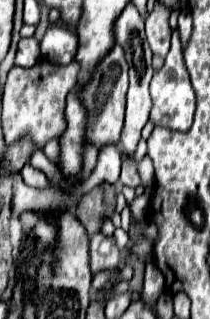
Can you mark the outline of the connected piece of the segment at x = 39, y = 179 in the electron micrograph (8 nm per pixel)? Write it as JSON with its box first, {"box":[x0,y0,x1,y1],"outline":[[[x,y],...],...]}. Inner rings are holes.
{"box":[22,165,48,189],"outline":[[[26,165],[26,167],[22,169],[22,179],[24,179],[26,185],[36,187],[36,189],[44,189],[44,187],[46,187],[46,181],[48,181],[48,177],[46,177],[42,171],[34,169],[32,165]]]}

